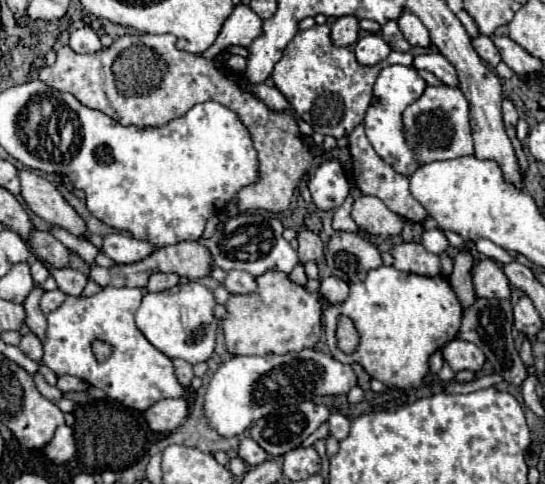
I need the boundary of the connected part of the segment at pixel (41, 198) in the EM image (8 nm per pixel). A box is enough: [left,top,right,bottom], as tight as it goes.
[20,169,86,237]

